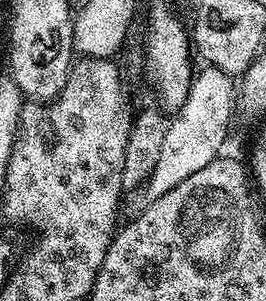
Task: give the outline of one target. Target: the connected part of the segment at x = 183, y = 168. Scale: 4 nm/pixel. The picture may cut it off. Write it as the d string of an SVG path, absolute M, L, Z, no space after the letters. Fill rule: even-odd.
M204 66L201 74L194 76L189 97L167 124L164 145L153 173L143 187L146 200L164 196L186 178L211 164L222 154L231 117L235 115L235 81L230 75L216 67Z

